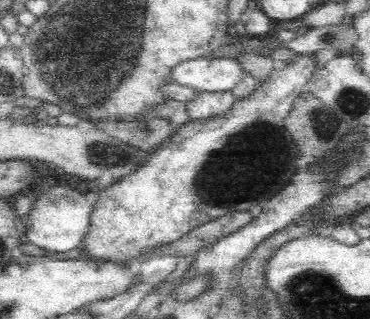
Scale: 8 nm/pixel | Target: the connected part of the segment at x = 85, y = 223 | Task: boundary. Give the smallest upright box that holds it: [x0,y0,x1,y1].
[27,186,93,252]

